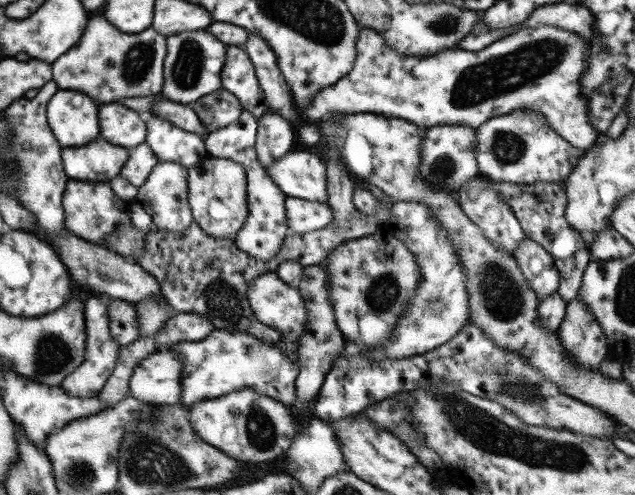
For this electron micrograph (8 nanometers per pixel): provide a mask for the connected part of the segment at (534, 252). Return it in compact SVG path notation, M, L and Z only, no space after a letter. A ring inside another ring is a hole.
M525 237L523 241L520 241L512 256L527 285L536 293L536 298L539 302L556 291L558 288L557 268L554 266L552 257L538 243Z

